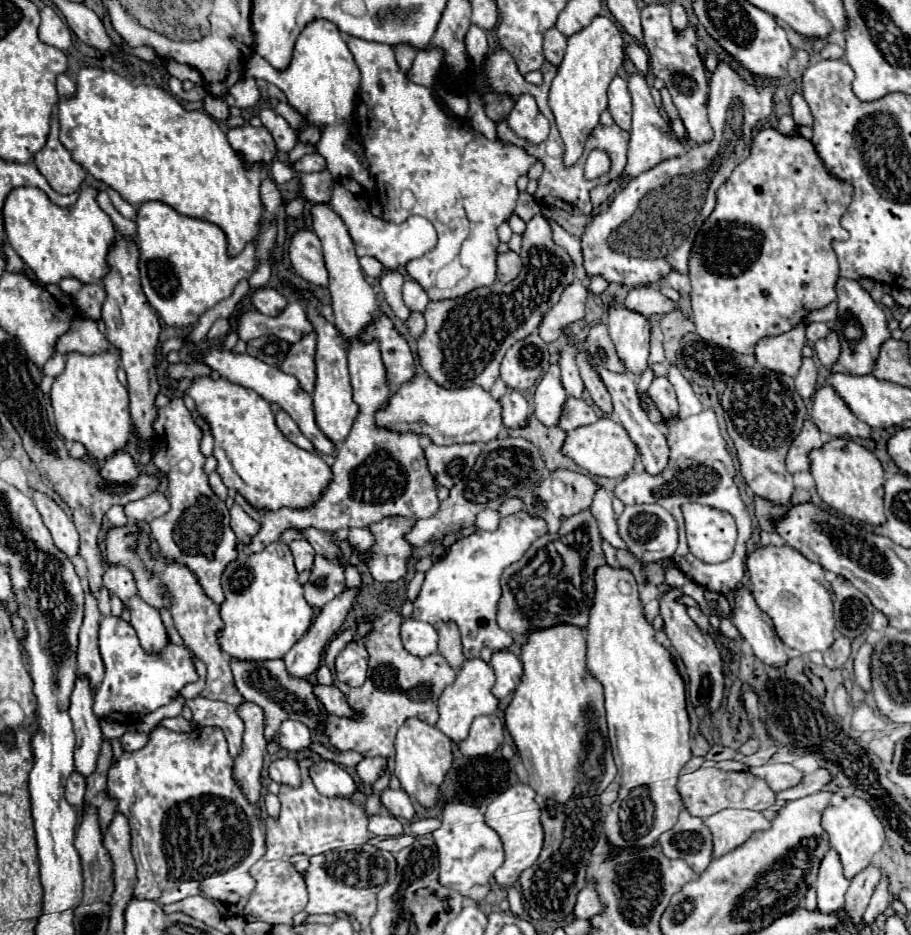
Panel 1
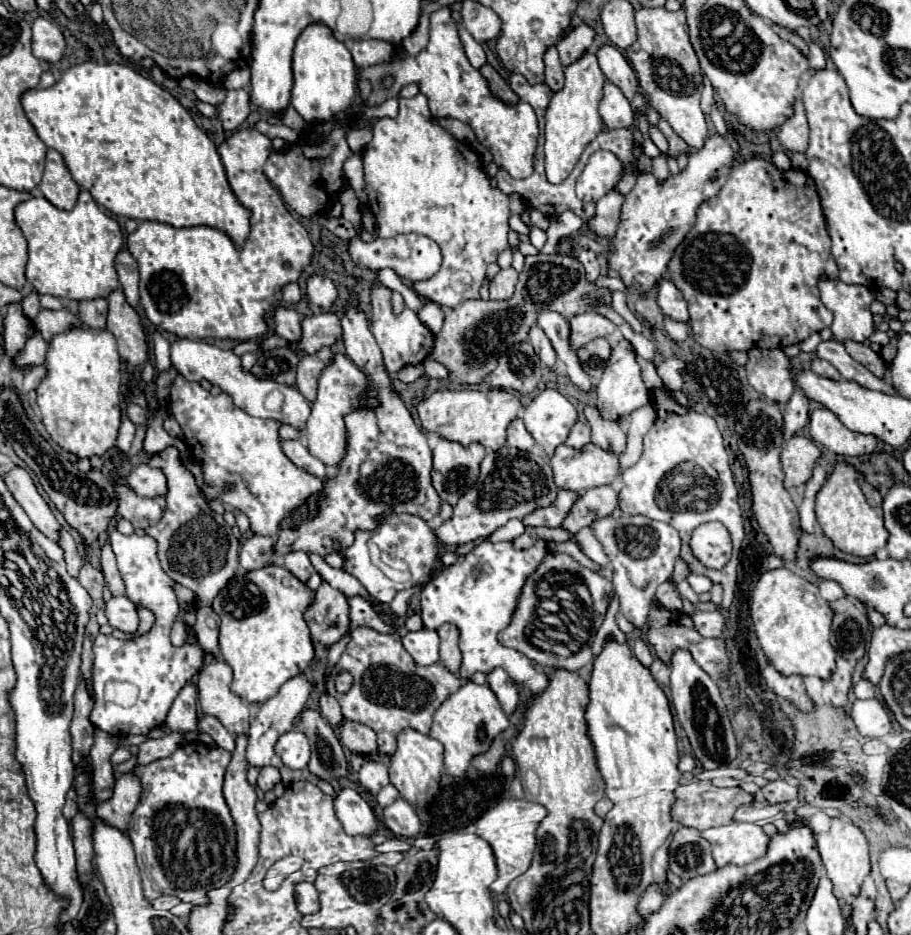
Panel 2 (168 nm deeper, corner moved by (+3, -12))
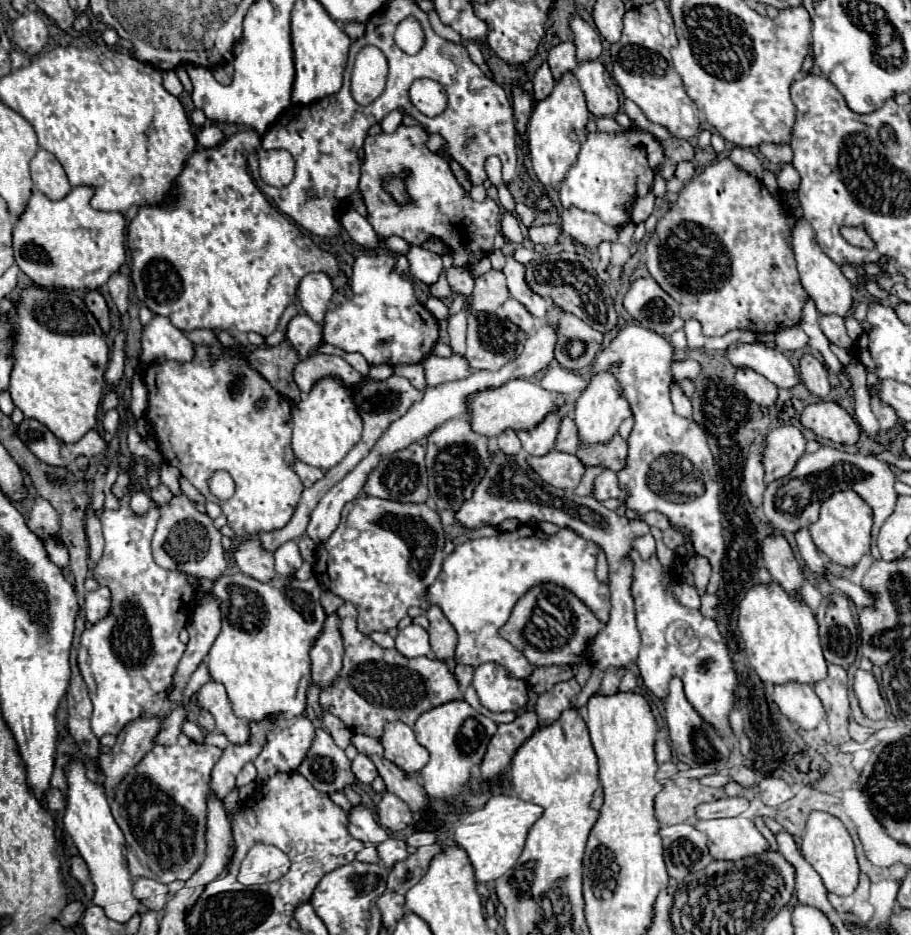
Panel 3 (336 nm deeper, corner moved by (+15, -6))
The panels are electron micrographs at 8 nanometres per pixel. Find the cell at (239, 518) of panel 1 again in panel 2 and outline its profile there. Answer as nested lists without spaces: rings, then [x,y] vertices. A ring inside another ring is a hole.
[[[253,535],[249,539],[245,539],[241,543],[241,551],[239,551],[239,561],[247,571],[253,569],[261,569],[265,565],[273,563],[273,545],[275,539],[273,537],[261,537],[261,535]]]

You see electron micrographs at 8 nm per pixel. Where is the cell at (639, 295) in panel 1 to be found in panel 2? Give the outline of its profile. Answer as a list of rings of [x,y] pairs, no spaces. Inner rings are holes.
[[[593,311],[581,313],[581,315],[573,317],[569,321],[569,329],[571,329],[573,349],[583,347],[591,339],[607,337],[607,335],[613,335],[615,333],[615,325],[607,317],[603,317],[599,313],[593,313]]]

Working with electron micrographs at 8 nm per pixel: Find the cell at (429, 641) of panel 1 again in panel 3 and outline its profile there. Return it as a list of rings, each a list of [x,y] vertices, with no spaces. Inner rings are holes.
[[[409,625],[399,631],[395,639],[395,649],[405,655],[405,657],[421,657],[421,655],[431,655],[431,645],[429,645],[429,635],[421,625]]]

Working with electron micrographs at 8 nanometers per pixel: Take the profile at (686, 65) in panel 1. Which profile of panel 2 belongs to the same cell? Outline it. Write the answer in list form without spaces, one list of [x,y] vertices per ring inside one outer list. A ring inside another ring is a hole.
[[[665,7],[639,9],[635,13],[635,25],[637,41],[625,51],[625,57],[637,73],[649,107],[653,107],[689,147],[701,149],[707,139],[707,119],[699,107],[703,75],[689,43],[685,11],[667,11]]]

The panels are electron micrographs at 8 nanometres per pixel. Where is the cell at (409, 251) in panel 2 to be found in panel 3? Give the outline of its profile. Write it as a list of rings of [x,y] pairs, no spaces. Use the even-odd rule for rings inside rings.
[[[409,245],[405,257],[409,261],[409,271],[415,279],[419,279],[427,285],[437,281],[441,269],[443,269],[443,261],[437,253],[431,253],[431,251],[423,249],[421,245]]]

